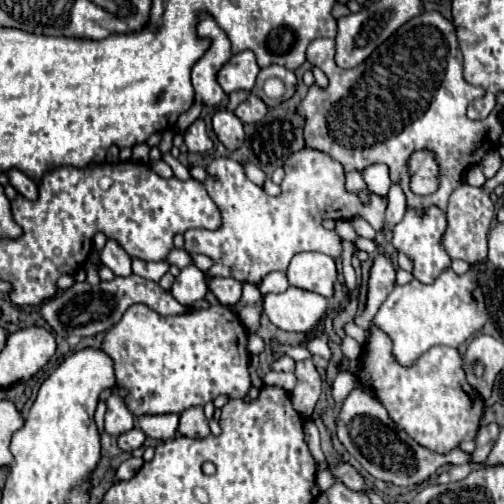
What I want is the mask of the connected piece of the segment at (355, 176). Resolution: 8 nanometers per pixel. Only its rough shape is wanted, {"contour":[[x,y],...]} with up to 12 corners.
{"contour":[[360,172],[346,174],[346,190],[362,204],[370,202],[370,188]]}

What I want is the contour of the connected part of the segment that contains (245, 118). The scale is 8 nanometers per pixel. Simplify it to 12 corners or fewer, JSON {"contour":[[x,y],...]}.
{"contour":[[250,94],[234,114],[242,122],[264,118],[266,104]]}

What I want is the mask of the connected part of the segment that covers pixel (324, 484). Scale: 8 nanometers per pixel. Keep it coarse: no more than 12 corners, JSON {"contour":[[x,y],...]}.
{"contour":[[326,466],[316,480],[320,492],[340,482],[332,468]]}

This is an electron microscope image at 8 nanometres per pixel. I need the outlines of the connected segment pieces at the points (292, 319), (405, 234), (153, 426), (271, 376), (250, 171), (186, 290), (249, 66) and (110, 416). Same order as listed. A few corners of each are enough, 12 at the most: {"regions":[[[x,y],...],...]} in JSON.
{"regions":[[[288,286],[264,294],[264,314],[288,332],[310,332],[328,312],[320,294]],[[406,210],[392,244],[414,262],[412,274],[432,282],[450,258],[440,246],[446,216]],[[142,414],[140,430],[156,440],[170,440],[178,414]],[[268,372],[266,384],[292,392],[296,376],[292,372]],[[246,164],[246,176],[254,184],[264,186],[266,174],[254,164]],[[186,266],[170,288],[184,306],[208,292],[204,272]],[[250,50],[234,54],[218,72],[226,94],[252,90],[258,64]],[[124,398],[108,400],[104,430],[120,436],[134,428],[134,414]]]}

